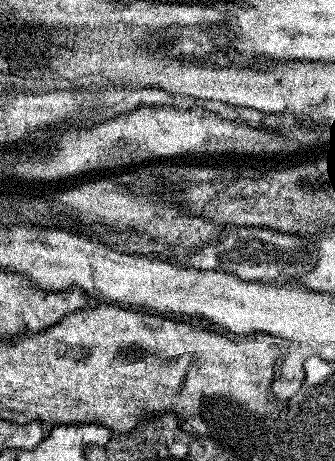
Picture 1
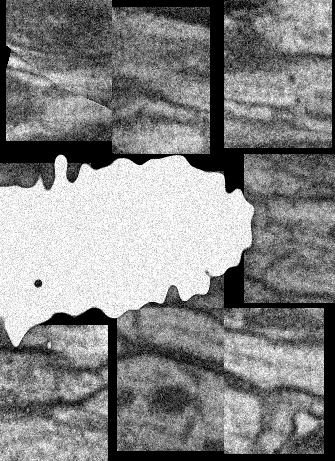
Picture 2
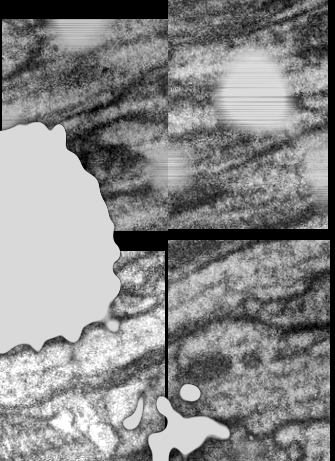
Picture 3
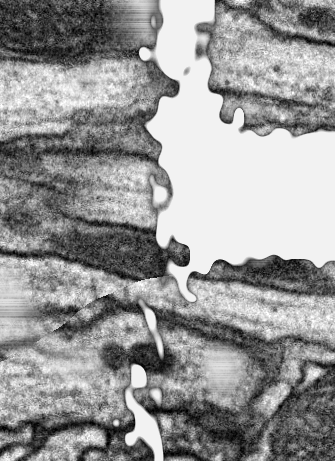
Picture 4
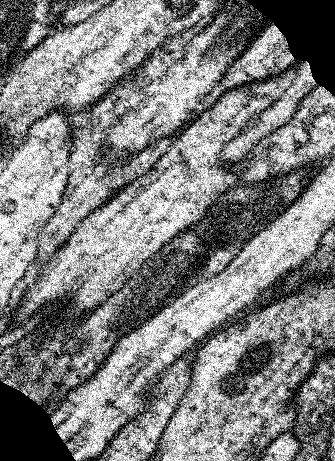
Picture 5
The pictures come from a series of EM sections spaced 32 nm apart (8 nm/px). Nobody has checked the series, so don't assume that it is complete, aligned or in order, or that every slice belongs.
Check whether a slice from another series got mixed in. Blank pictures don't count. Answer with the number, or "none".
none

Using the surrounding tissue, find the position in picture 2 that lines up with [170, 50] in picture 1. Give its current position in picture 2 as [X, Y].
[173, 62]

